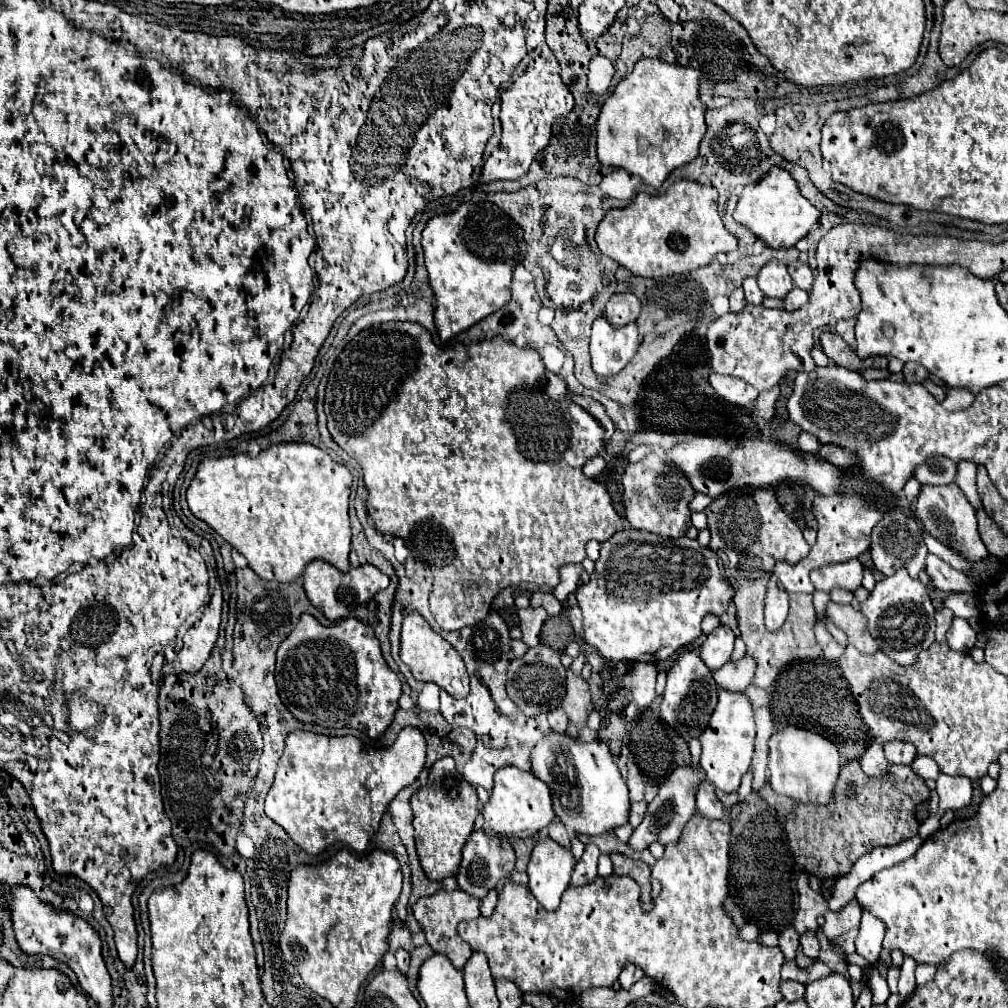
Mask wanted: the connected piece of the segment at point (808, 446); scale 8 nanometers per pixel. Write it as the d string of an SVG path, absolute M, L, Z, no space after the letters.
M800 433L798 435L798 449L800 449L800 453L814 453L818 447L820 447L820 443L816 441L814 435L810 435L810 433Z

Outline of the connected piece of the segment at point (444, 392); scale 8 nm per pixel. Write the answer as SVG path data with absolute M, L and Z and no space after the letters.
M382 323L374 327L360 331L352 341L348 341L338 359L334 361L334 367L328 375L324 399L328 431L332 439L348 455L352 455L364 471L364 483L368 489L366 509L374 521L376 531L404 539L412 557L416 561L428 563L430 571L434 573L430 611L442 629L458 631L484 619L488 615L492 599L504 587L518 583L534 583L538 587L546 585L548 589L554 589L560 581L558 569L568 563L582 563L584 545L590 539L606 541L622 529L622 519L612 507L612 499L606 493L604 485L584 477L582 473L582 465L604 449L604 429L588 411L566 399L564 381L558 375L546 371L542 357L536 349L520 349L512 341L504 341L502 337L472 343L467 349L464 345L440 349L434 345L430 331L424 329L420 323Z

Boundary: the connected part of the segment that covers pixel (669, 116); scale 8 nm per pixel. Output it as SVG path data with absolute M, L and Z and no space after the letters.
M640 59L634 71L616 85L612 95L602 105L596 123L598 161L606 167L626 169L630 175L638 175L646 185L658 189L676 167L696 159L698 145L706 133L704 123L706 107L700 103L698 79L692 79L692 75L700 75L700 71L692 67L670 65L660 59Z

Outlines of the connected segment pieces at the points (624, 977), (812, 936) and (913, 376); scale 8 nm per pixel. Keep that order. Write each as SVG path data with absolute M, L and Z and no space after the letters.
M624 965L624 969L620 971L620 977L618 977L618 983L622 985L622 989L630 989L632 983L636 983L638 979L644 977L644 971L638 967L638 965Z
M806 933L806 935L802 935L802 937L800 937L800 945L802 945L806 957L812 957L812 959L818 957L818 939L816 939L816 933Z
M906 363L904 365L904 381L908 383L922 383L924 381L924 377L928 375L928 371L922 367L922 365L916 365L916 363Z

